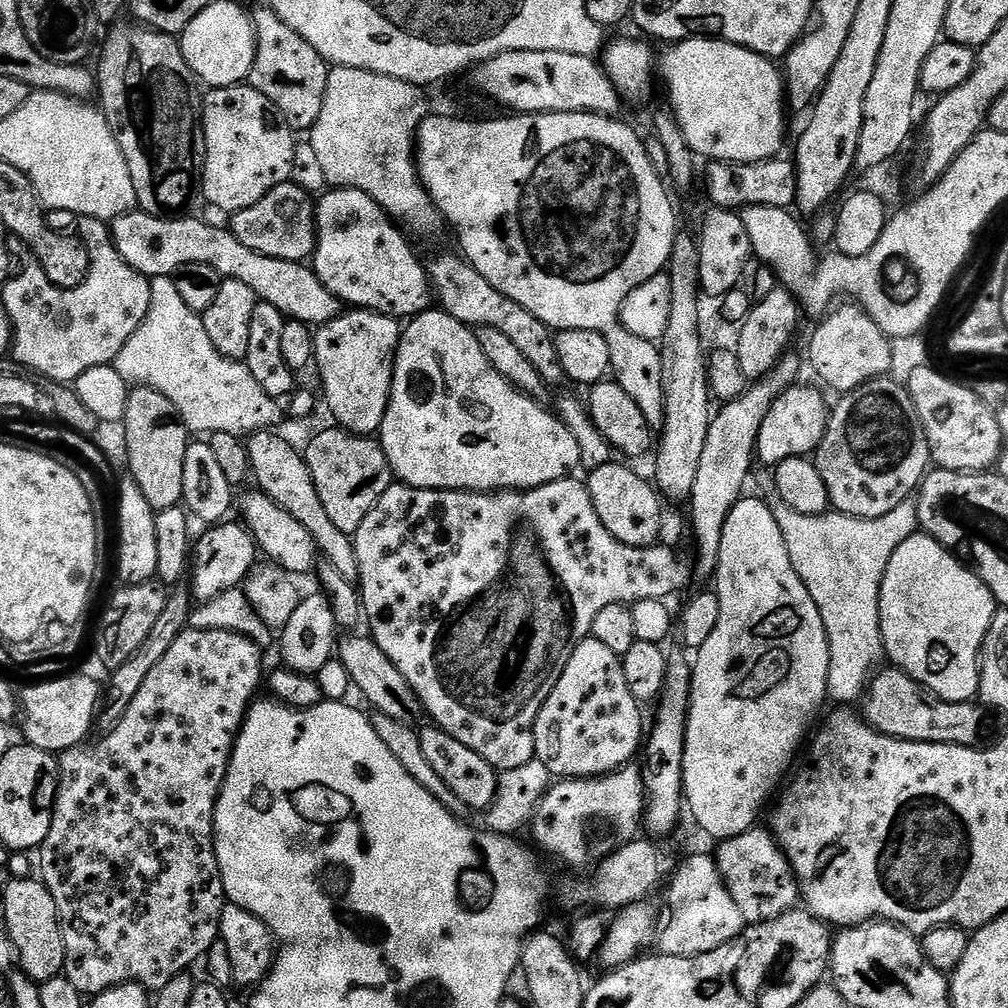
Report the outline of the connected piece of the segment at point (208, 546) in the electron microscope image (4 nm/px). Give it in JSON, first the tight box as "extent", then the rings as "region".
{"extent":[190,522,258,601],"region":[[[221,522],[207,529],[204,537],[195,541],[190,553],[190,591],[197,601],[212,600],[232,588],[240,588],[257,567],[258,547],[256,540],[243,523]]]}

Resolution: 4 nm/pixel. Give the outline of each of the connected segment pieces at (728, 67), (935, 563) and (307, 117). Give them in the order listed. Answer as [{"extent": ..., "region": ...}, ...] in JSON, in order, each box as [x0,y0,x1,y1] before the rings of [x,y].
[{"extent":[660,38,786,164],"region":[[[693,38],[690,40],[681,40],[673,43],[664,52],[664,57],[660,60],[660,76],[664,79],[664,84],[668,87],[668,100],[670,111],[675,116],[686,142],[692,147],[693,153],[705,161],[725,160],[728,164],[756,164],[760,160],[770,160],[781,155],[780,147],[784,144],[784,108],[786,109],[786,85],[779,67],[776,68],[771,59],[766,56],[760,56],[756,52],[746,50],[737,44],[731,44],[725,40],[715,38]]]},{"extent":[880,534,998,702],"region":[[[917,534],[906,538],[906,542],[902,542],[902,546],[898,546],[898,550],[894,550],[894,554],[886,566],[886,574],[882,578],[882,586],[880,587],[880,603],[882,605],[880,610],[880,629],[882,630],[887,659],[895,667],[901,668],[911,680],[917,680],[921,686],[931,692],[933,696],[938,697],[939,700],[969,702],[980,691],[980,650],[984,647],[984,639],[990,630],[990,622],[998,610],[998,605],[995,598],[992,597],[992,591],[980,581],[975,571],[968,566],[963,568],[952,556],[955,555],[949,549],[943,548],[933,536],[927,534]]]},{"extent":[247,6,330,130],"region":[[[260,6],[257,12],[251,13],[252,24],[256,30],[256,57],[253,68],[249,70],[247,83],[257,88],[280,113],[285,124],[293,130],[310,130],[318,122],[318,114],[322,114],[322,102],[326,98],[326,82],[330,65],[327,60],[302,38],[278,14],[274,14],[266,6]]]}]

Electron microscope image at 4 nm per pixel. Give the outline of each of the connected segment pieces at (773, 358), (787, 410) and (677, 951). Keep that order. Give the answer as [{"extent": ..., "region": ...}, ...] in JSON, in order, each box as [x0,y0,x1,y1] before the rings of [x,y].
[{"extent":[734,286,802,382],"region":[[[783,286],[775,290],[762,301],[751,305],[749,314],[739,325],[740,337],[736,340],[734,351],[741,372],[748,382],[761,380],[776,369],[777,362],[789,351],[788,343],[796,336],[796,327],[800,324],[802,309],[792,297],[792,293]]]},{"extent":[755,386,830,466],"region":[[[793,386],[782,393],[774,402],[774,406],[770,406],[770,410],[766,414],[766,418],[762,422],[762,430],[756,439],[756,455],[755,459],[760,460],[769,466],[781,464],[788,456],[807,457],[809,454],[815,453],[817,446],[822,442],[822,438],[828,429],[828,417],[830,415],[829,405],[824,405],[824,400],[812,388],[800,388],[801,386]]]},{"extent":[654,852,746,956],"region":[[[696,852],[681,864],[679,861],[667,884],[668,893],[664,896],[664,909],[661,907],[658,912],[654,937],[655,943],[660,943],[658,948],[661,953],[682,956],[706,954],[710,950],[718,950],[718,946],[726,946],[726,942],[744,931],[746,925],[742,913],[738,906],[734,906],[734,900],[730,898],[711,855],[703,856]]]}]

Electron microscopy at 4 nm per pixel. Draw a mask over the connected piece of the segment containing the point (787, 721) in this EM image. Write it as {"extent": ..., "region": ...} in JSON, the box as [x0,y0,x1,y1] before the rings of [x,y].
{"extent":[682,502,830,842],"region":[[[744,502],[735,504],[726,518],[726,524],[722,526],[722,544],[718,550],[718,566],[714,573],[714,581],[716,580],[714,591],[720,603],[718,626],[714,626],[714,634],[710,634],[710,638],[706,638],[706,642],[702,642],[702,646],[695,649],[694,652],[696,660],[694,659],[692,664],[692,696],[688,699],[688,725],[684,743],[682,800],[686,805],[687,815],[689,812],[696,819],[697,826],[706,835],[713,836],[713,841],[716,842],[729,840],[746,830],[757,827],[759,820],[756,819],[759,818],[764,803],[768,799],[770,799],[769,801],[773,799],[774,793],[781,787],[785,777],[789,775],[788,767],[791,766],[792,759],[795,758],[796,751],[800,748],[800,743],[802,743],[802,748],[810,729],[817,723],[818,717],[821,715],[820,707],[828,700],[830,646],[826,638],[826,630],[822,626],[822,614],[818,614],[818,606],[814,606],[814,598],[810,598],[810,590],[806,590],[802,578],[798,578],[798,574],[790,562],[790,554],[786,554],[786,538],[782,538],[782,530],[778,530],[778,522],[767,503],[761,502],[757,508],[747,508],[746,504]]]}

